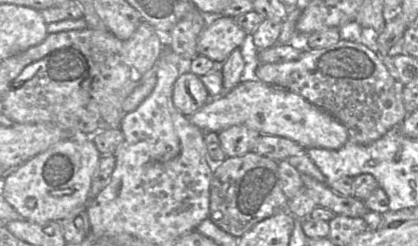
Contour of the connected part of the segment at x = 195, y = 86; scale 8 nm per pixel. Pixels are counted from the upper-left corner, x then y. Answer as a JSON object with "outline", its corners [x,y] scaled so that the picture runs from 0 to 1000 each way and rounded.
{"outline":[[[443,276],[416,337],[411,402],[428,455],[455,472],[505,398],[478,313]]]}

